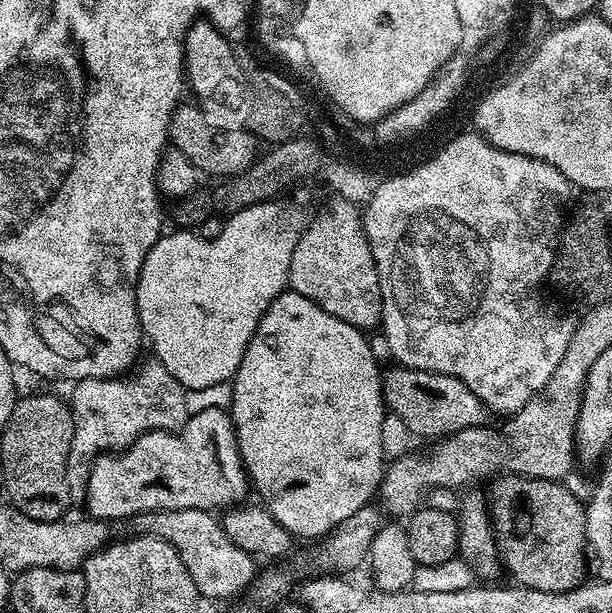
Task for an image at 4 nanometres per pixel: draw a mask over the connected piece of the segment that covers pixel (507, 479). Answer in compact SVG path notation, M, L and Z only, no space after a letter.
M500 475L491 482L490 520L492 535L499 556L504 556L504 565L513 582L534 591L569 593L585 584L586 573L586 508L585 502L569 491L567 484L546 479L530 479L515 475Z

